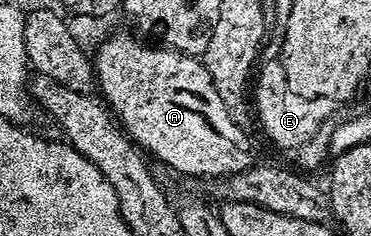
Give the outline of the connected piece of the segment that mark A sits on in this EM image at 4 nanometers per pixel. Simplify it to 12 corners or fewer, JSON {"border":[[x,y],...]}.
{"border":[[128,34],[96,86],[141,151],[192,178],[253,165],[203,61]]}

